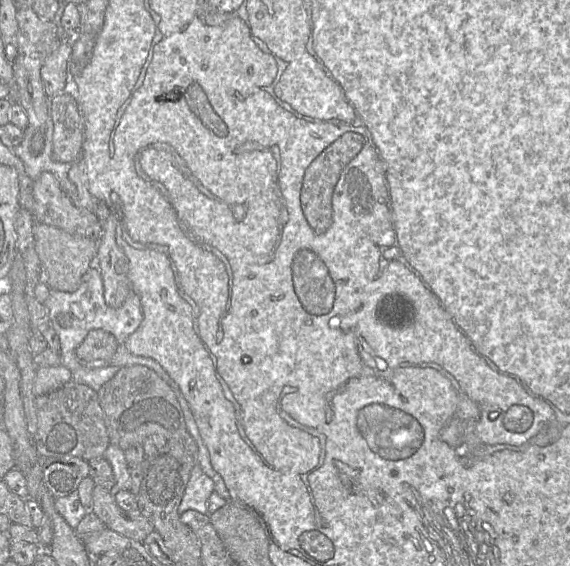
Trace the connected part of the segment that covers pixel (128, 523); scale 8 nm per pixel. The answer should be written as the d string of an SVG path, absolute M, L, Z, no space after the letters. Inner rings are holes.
M95 485L89 507L109 528L125 537L143 542L154 531L152 523L139 510L125 511L120 508L115 496L104 487Z

